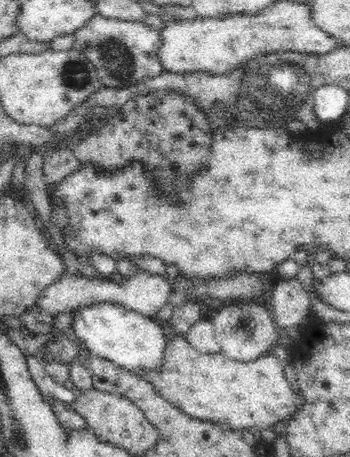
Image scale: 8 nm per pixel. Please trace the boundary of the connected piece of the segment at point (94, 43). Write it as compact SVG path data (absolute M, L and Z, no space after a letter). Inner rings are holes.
M94 16L86 25L74 32L76 41L72 50L79 50L94 64L101 84L106 88L120 89L164 73L160 48L163 35L156 28L140 22L129 22Z

